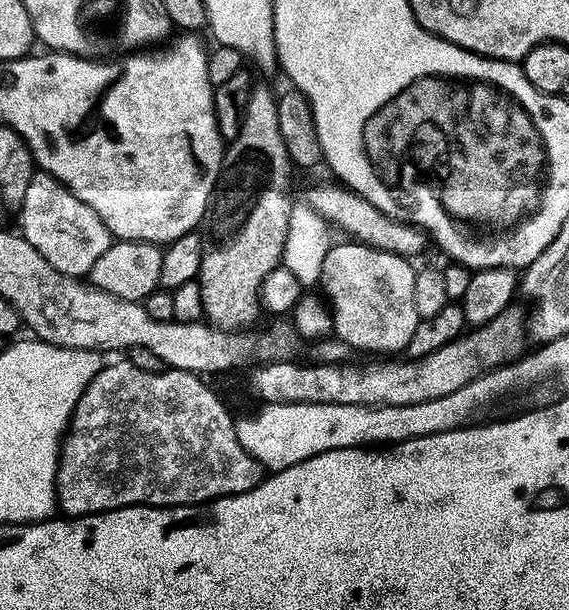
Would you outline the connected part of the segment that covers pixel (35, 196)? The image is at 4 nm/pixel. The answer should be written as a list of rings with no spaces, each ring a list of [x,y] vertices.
[[[43,171],[33,172],[32,178],[28,180],[24,203],[19,206],[18,213],[20,213],[18,229],[22,236],[55,270],[68,276],[82,277],[89,274],[98,256],[102,255],[103,251],[106,251],[112,242],[110,232],[101,222],[97,213],[82,203],[56,178]]]

